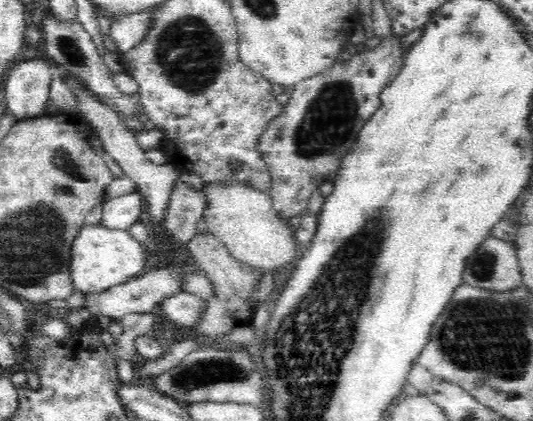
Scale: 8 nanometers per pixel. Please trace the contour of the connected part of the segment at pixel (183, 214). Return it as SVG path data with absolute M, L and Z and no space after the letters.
M178 180L172 191L165 217L165 229L171 239L185 248L187 243L198 234L196 225L200 219L203 219L205 207L204 193Z

